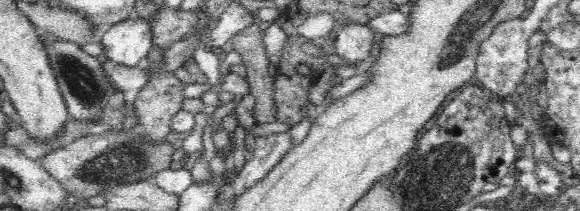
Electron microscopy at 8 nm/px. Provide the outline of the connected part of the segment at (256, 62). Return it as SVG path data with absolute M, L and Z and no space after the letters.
M254 23L238 32L233 38L234 50L238 52L247 70L249 91L254 95L253 117L256 123L277 121L274 105L275 78L268 74L268 54L264 45L264 29Z

